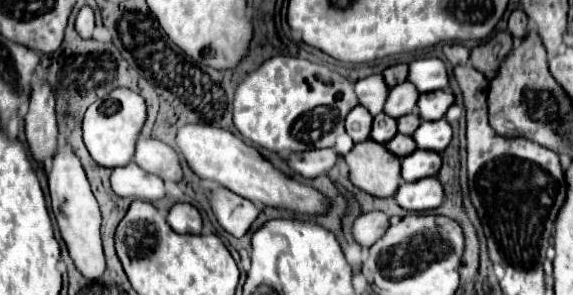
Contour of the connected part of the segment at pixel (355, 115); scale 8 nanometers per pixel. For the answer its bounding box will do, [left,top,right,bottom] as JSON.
[346,106,372,142]

